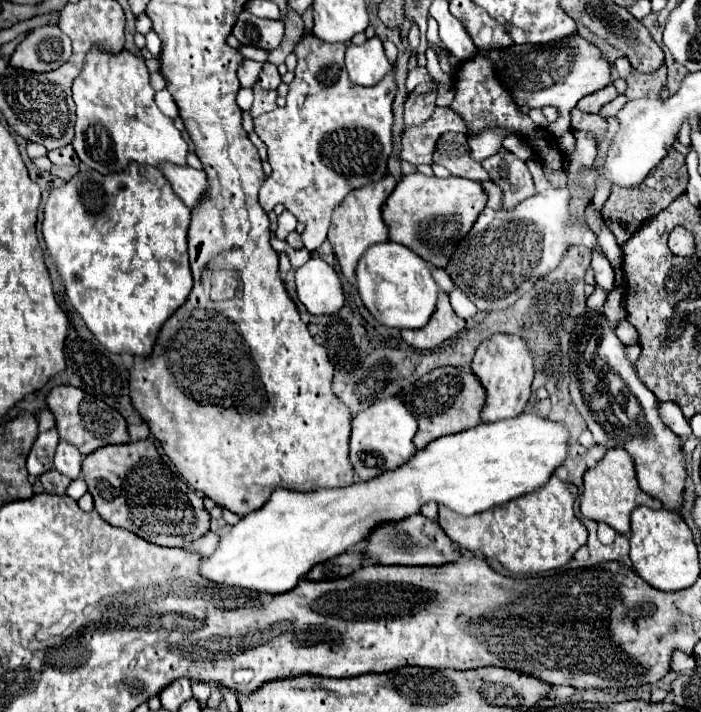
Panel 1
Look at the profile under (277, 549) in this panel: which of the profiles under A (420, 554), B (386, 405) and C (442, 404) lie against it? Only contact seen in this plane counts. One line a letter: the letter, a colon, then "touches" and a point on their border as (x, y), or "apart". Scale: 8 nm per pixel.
A: touches (392, 522)
B: touches (389, 470)
C: touches (448, 434)

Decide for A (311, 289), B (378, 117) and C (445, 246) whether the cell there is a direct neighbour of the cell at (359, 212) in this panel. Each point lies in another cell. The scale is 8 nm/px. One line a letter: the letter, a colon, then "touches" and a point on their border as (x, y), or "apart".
A: touches (340, 274)
B: touches (346, 196)
C: touches (381, 211)

